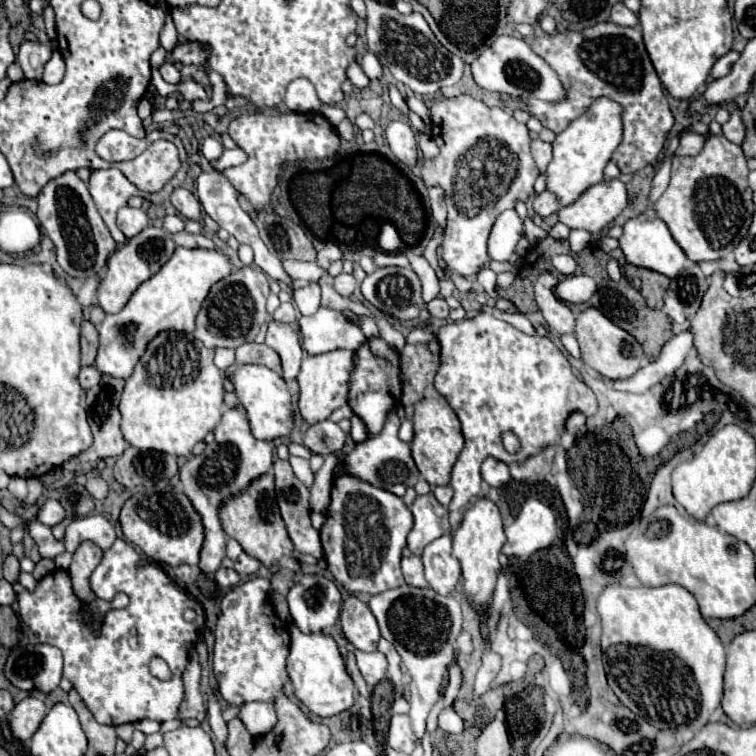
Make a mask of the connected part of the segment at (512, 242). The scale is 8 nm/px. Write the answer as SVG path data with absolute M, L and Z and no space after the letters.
M505 210L497 216L491 236L489 236L489 256L491 260L507 262L513 258L515 246L523 236L523 222L515 210Z

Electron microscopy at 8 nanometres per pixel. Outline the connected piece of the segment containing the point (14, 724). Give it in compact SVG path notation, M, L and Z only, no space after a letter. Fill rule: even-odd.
M33 696L23 698L9 714L9 726L13 736L19 738L21 742L27 742L39 728L45 714L47 714L47 706L41 700Z

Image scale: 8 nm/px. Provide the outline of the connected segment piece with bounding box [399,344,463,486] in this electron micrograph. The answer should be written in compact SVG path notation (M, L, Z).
M405 344L403 350L399 350L399 358L401 358L401 380L403 380L403 396L401 396L401 404L407 406L411 404L415 408L413 414L413 424L415 424L415 438L411 442L411 452L413 452L413 460L421 472L421 476L429 482L429 486L447 486L451 480L451 468L463 448L463 434L461 434L461 422L455 416L455 412L451 410L449 402L435 390L433 386L433 378L437 374L439 368L439 354L429 352L429 348L425 344Z

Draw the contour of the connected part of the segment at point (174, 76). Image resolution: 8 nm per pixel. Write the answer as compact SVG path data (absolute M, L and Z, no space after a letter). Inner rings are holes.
M165 62L165 64L159 68L159 72L161 72L163 80L165 80L165 82L169 82L169 84L177 84L177 82L181 80L179 70L177 70L177 68L175 68L175 64L171 64L171 62Z

